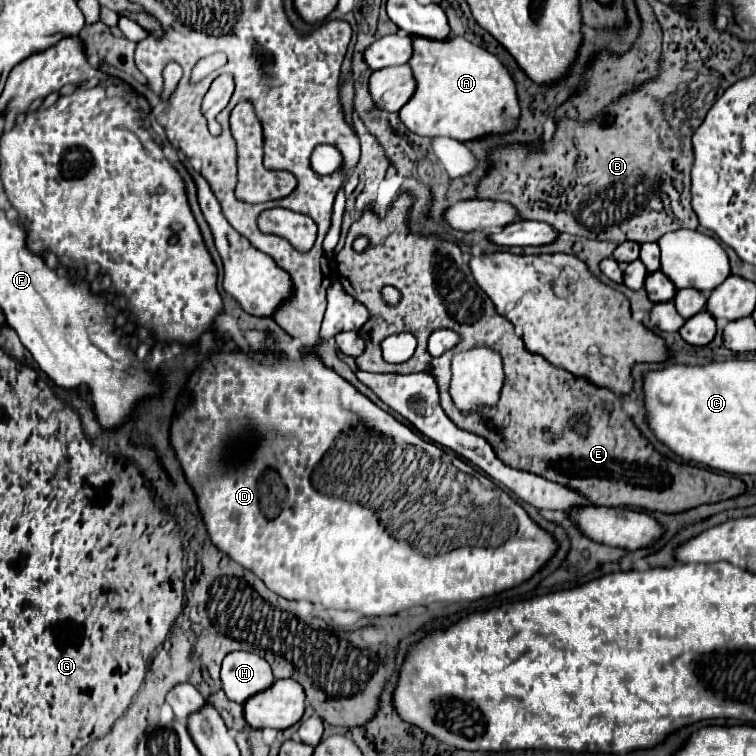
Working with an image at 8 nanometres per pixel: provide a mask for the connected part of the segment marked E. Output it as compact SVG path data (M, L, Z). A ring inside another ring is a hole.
M408 191L396 195L384 217L378 217L372 207L366 207L362 217L352 223L344 249L336 255L338 273L350 283L350 287L344 287L344 291L356 301L364 303L372 315L370 321L360 329L366 349L356 359L358 369L398 375L432 371L440 391L440 405L456 427L484 437L492 445L498 459L502 459L506 465L544 475L546 479L566 487L574 487L594 505L682 513L704 503L718 503L746 493L742 479L716 471L712 473L696 465L682 463L680 469L678 463L672 465L668 459L670 469L662 471L666 457L660 455L652 443L640 435L634 421L622 411L618 395L608 389L600 389L586 379L572 375L570 371L558 369L538 355L530 355L524 349L522 339L516 337L512 323L496 313L492 301L482 289L478 291L470 267L462 259L460 247L438 235L426 237L410 231L408 217L412 201L414 197ZM356 235L366 235L370 239L370 247L364 253L356 253L352 249ZM384 285L392 285L402 293L398 305L388 307L388 303L384 303ZM436 329L452 329L460 335L460 343L440 357L432 357L428 353L428 337ZM400 331L410 331L418 339L418 347L408 361L392 365L382 359L380 343L388 335ZM480 345L490 345L502 355L506 383L498 407L488 409L484 421L472 421L464 419L464 415L458 415L458 411L454 411L454 403L450 403L450 359L454 353L466 347ZM572 421L582 421L586 425L586 433L568 433L568 423Z

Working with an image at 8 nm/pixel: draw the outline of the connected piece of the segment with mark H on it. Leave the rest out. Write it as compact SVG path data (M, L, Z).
M234 651L222 661L222 685L228 699L246 703L252 695L272 687L274 675L266 659L256 653Z

